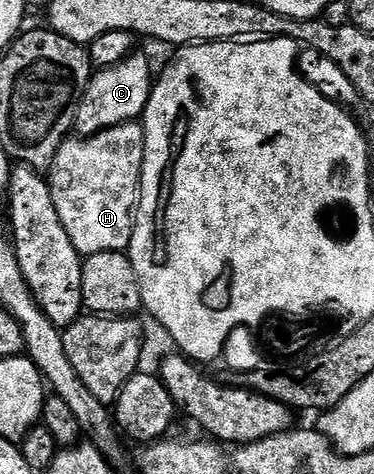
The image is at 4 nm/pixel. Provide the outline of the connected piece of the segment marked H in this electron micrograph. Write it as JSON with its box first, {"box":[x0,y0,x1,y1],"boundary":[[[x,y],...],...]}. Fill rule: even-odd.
{"box":[49,122,145,256],"boundary":[[[142,122],[122,123],[90,137],[67,139],[51,159],[49,182],[53,205],[69,241],[80,256],[126,252],[135,228],[139,182],[143,176],[145,133]]]}

